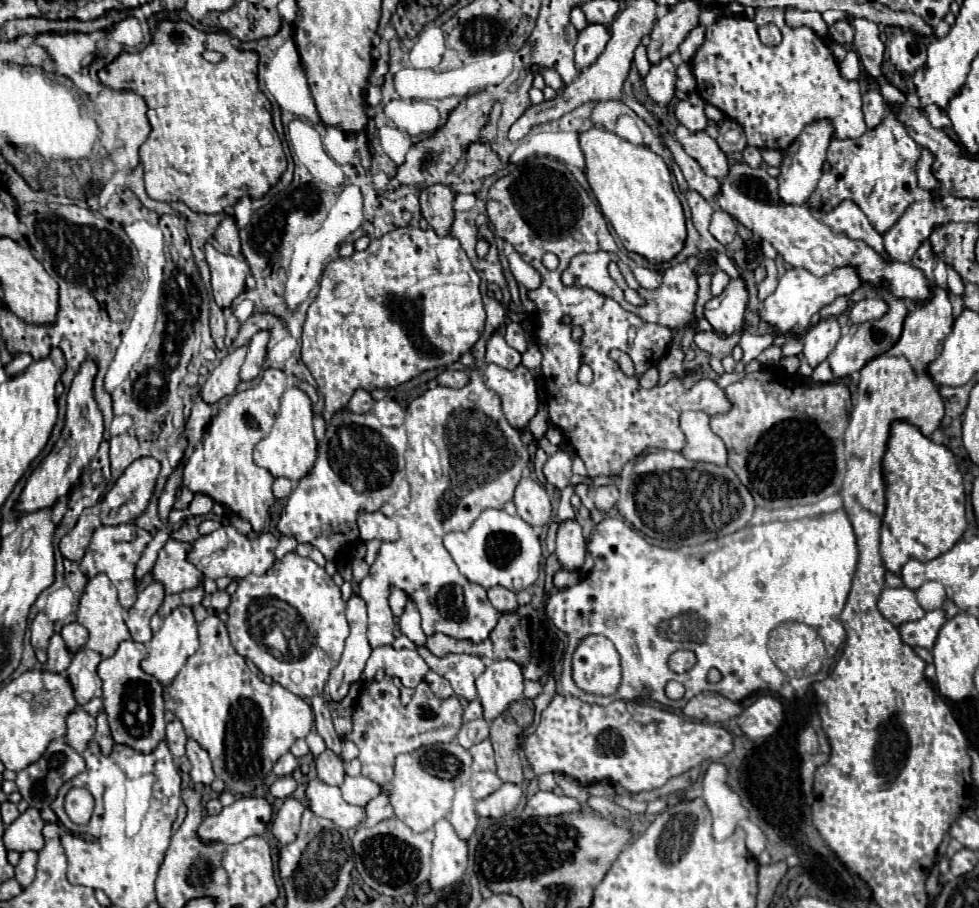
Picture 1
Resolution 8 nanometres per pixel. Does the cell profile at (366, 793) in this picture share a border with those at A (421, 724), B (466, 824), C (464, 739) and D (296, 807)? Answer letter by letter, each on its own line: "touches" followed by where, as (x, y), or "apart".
A: touches (371, 779)
B: apart
C: apart
D: apart

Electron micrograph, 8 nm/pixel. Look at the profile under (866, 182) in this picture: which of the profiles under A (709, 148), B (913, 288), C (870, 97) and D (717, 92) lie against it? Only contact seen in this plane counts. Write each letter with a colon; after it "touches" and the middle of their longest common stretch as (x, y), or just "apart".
A: apart
B: touches (814, 207)
C: touches (881, 119)
D: touches (849, 138)

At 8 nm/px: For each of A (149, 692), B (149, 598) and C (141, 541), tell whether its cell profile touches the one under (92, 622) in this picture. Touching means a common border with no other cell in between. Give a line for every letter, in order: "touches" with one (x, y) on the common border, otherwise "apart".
A: touches (117, 648)
B: touches (126, 626)
C: touches (114, 585)

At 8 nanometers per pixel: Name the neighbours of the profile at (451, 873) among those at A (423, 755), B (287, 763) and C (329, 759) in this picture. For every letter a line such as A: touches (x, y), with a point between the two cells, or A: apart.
A: touches (438, 820)
B: apart
C: apart

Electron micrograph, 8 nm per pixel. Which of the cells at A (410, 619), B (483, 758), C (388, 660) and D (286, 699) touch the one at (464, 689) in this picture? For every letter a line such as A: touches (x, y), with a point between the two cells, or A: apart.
A: touches (411, 639)
B: apart
C: touches (416, 651)
D: apart

